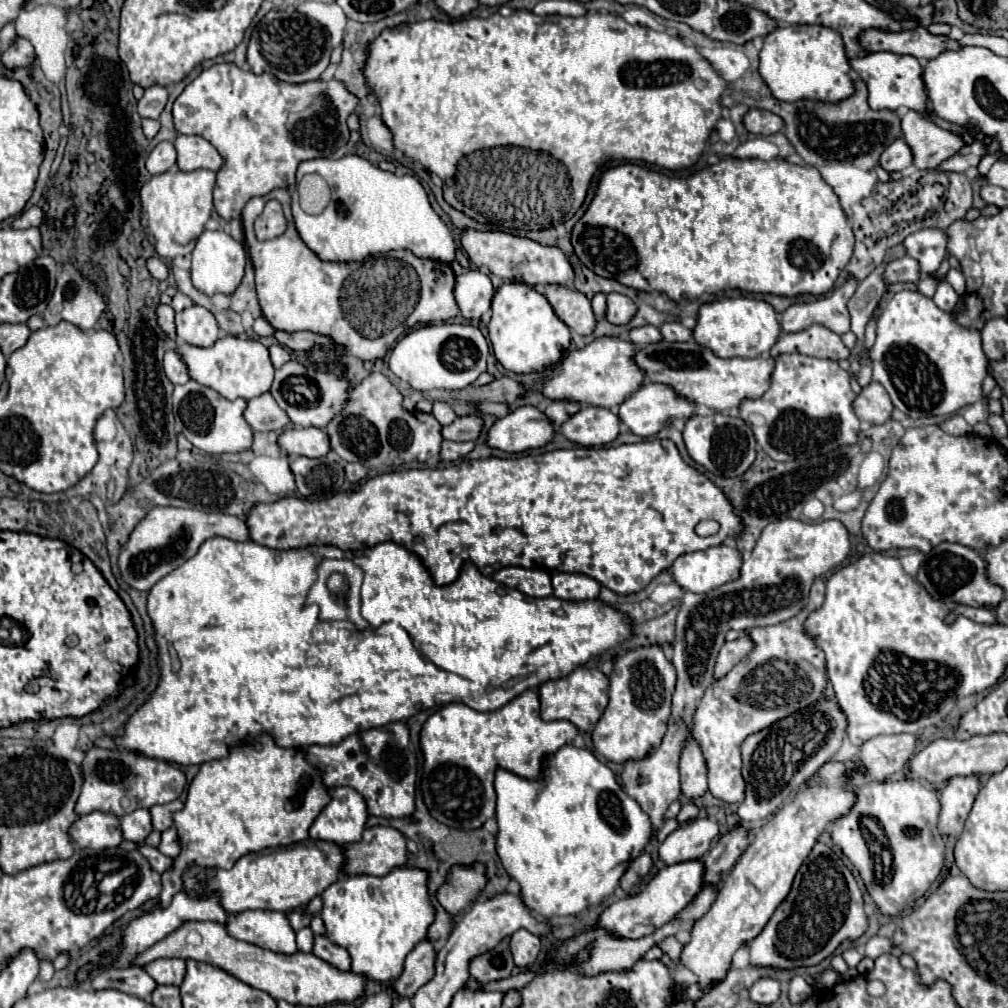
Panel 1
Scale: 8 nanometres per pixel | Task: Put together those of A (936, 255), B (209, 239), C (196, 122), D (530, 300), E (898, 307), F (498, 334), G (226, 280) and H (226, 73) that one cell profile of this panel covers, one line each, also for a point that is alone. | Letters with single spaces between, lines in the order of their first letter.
A
B G
C H
D F
E

